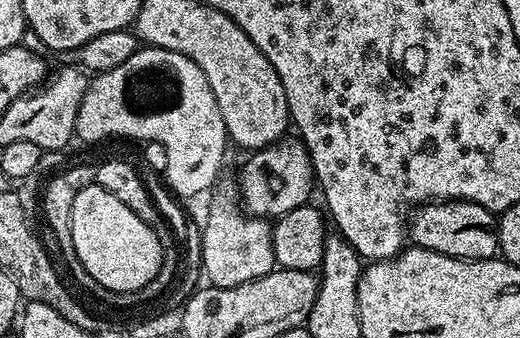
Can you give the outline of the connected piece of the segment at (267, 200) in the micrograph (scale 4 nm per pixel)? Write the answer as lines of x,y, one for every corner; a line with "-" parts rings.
281,138
265,148
255,149
240,172
238,196
243,211
249,216
261,218
279,218
290,210
309,203
308,195
314,192
312,160
308,156
308,147
299,138

